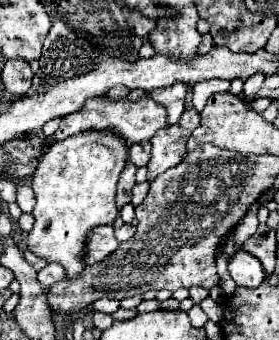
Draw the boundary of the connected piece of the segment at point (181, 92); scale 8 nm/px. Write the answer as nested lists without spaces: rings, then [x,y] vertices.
[[[172,84],[172,86],[168,86],[168,88],[150,92],[150,96],[152,96],[160,106],[166,108],[166,112],[168,112],[166,120],[168,120],[168,124],[176,124],[176,122],[180,120],[180,116],[182,116],[182,112],[184,112],[184,96],[186,96],[186,90],[188,90],[188,88],[182,86],[182,84]]]

